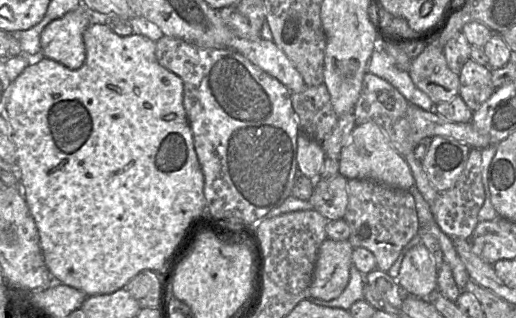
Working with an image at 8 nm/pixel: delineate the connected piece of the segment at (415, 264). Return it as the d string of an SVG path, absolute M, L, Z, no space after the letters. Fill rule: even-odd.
M419 243L406 253L396 280L405 295L417 298L428 298L437 289L437 267L423 244Z

